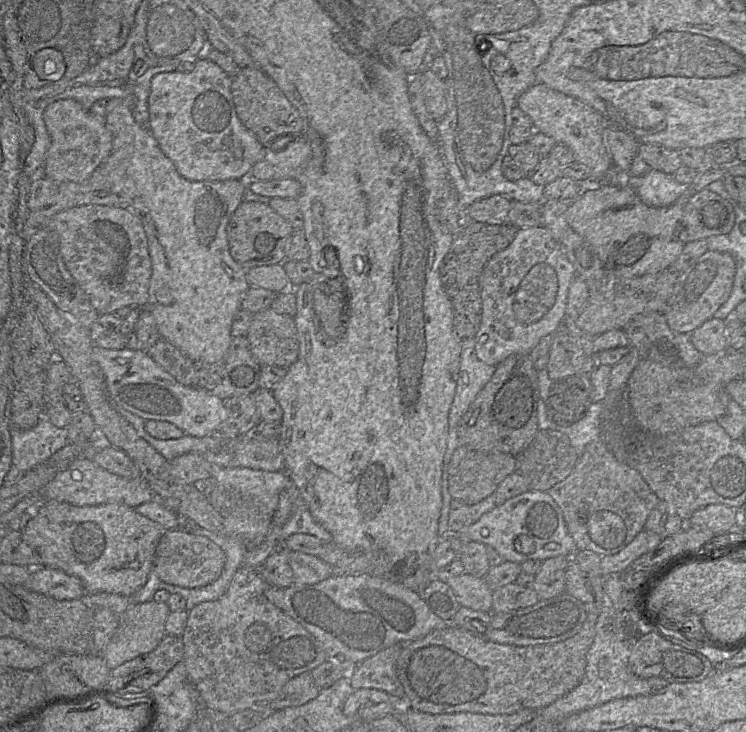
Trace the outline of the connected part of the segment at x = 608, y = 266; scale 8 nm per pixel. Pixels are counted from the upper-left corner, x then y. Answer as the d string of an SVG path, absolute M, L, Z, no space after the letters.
M714 166L687 185L672 205L660 208L643 203L626 184L603 184L569 202L565 219L569 227L592 246L607 272L627 278L656 274L675 262L684 247L684 243L677 238L677 230L687 201L696 192L714 181L723 180L725 176L727 172L724 167Z

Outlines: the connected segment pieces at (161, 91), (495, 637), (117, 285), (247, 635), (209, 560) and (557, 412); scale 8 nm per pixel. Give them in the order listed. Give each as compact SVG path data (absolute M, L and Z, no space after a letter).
M205 57L196 59L196 65L189 73L163 72L151 79L148 97L149 130L178 173L190 181L248 181L252 166L263 157L265 147L237 116L231 94L231 81L231 76Z
M566 591L536 604L506 613L493 613L484 638L500 644L533 646L566 640L578 633L587 618L586 605Z
M107 205L77 206L58 212L45 227L58 234L67 269L100 315L126 306L146 307L152 265L143 225L132 212Z
M243 565L221 598L200 603L188 611L187 624L182 634L183 662L190 683L211 712L232 715L249 709L266 715L270 712L271 703L278 698L289 680L312 671L327 659L327 654L317 640L299 622L268 600L265 595L268 585L260 569Z
M181 529L164 530L157 545L153 570L167 583L185 588L207 586L217 580L225 565L224 551L205 536Z
M575 374L552 380L545 408L551 421L569 426L586 414L591 402L587 381Z

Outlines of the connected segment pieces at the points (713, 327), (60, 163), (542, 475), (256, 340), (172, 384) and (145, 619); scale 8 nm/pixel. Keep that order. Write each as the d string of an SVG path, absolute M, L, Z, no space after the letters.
M719 318L708 319L689 336L695 348L703 356L718 354L729 348L726 324Z
M74 99L49 104L43 112L43 120L51 138L42 169L45 177L59 182L85 182L112 151L112 135L105 118L94 115Z
M541 429L527 448L515 456L516 470L524 477L529 490L547 492L571 473L579 456L567 435L553 429Z
M272 308L253 314L246 338L252 355L261 366L288 368L298 358L299 340L294 317L277 313Z
M93 345L91 355L103 372L108 394L127 411L145 421L170 422L194 437L218 433L226 418L226 402L212 392L180 384L143 350L112 350Z
M155 600L133 603L120 617L119 626L103 653L108 667L113 670L125 662L147 655L155 650L166 635L165 624L170 612L167 603L159 603Z

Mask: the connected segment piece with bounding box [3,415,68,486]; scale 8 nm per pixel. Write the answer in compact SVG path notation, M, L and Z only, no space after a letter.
M43 415L31 429L23 430L11 426L10 434L12 464L4 478L3 486L18 482L29 470L48 461L68 443L67 427L58 428Z

